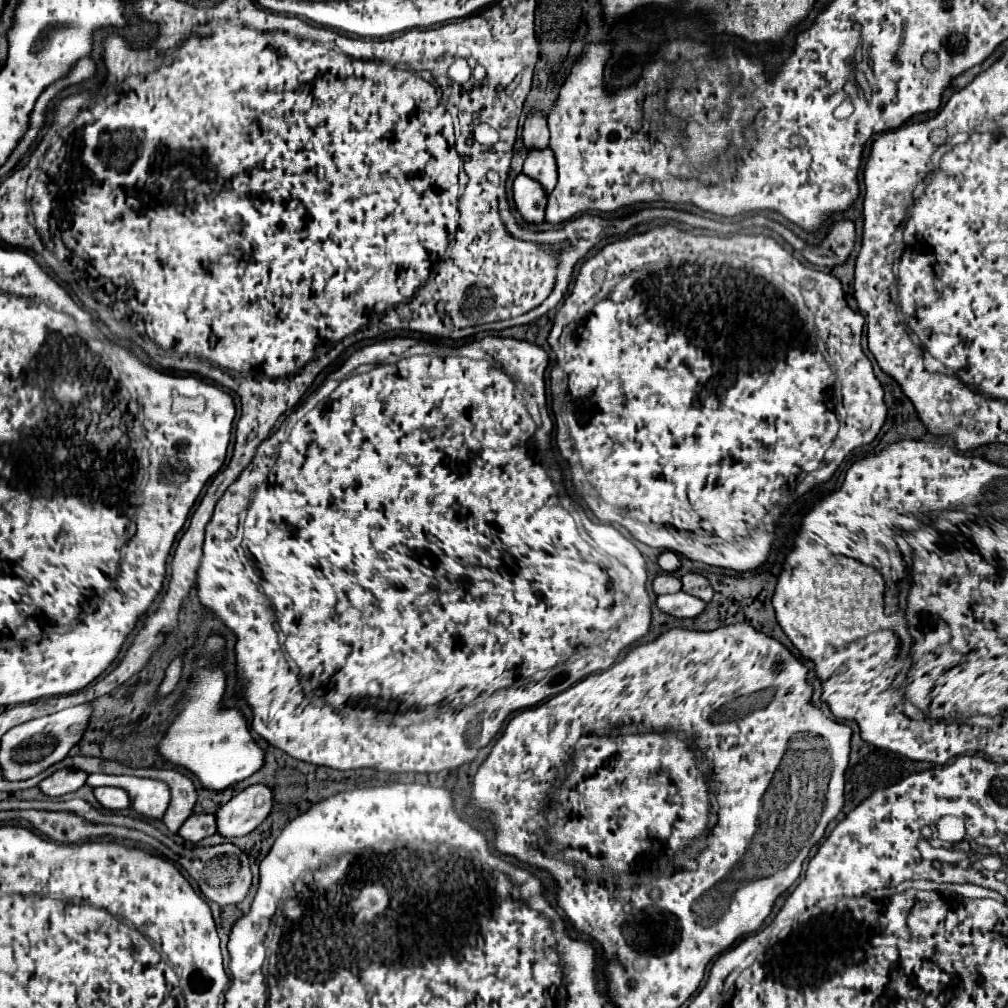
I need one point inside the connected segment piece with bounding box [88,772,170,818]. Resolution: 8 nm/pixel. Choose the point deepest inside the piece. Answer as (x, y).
(150, 797)

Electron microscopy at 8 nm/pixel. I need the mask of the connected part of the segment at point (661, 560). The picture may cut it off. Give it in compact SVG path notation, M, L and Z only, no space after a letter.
M664 550L660 556L658 556L658 564L660 568L664 568L666 572L674 572L680 564L680 556L676 552L670 552L670 550Z

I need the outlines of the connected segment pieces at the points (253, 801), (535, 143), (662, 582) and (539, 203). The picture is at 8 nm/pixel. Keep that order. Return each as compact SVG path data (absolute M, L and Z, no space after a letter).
M252 784L236 794L216 812L218 834L226 838L246 836L256 830L272 812L274 796L266 784Z
M532 110L524 122L524 130L522 130L522 138L526 148L546 148L548 146L548 124L546 124L546 116L542 110Z
M660 574L652 582L652 588L656 594L674 594L674 592L682 590L682 582L680 582L680 578L676 578L672 574Z
M518 174L514 180L514 200L524 220L534 222L534 224L544 222L548 194L542 188L542 184L538 184L526 174Z

